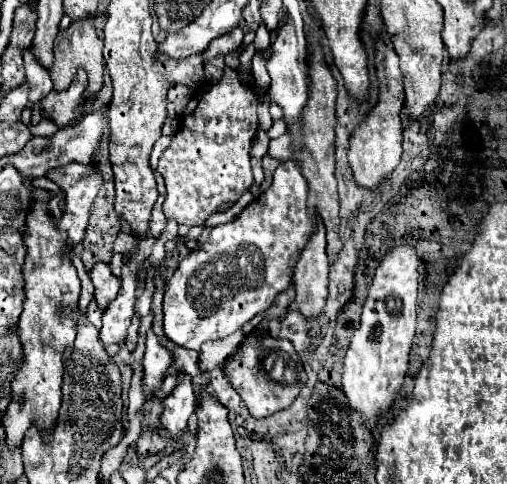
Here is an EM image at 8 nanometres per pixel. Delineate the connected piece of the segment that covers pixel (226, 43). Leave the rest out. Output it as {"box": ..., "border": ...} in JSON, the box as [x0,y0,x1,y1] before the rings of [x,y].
{"box":[202,26,244,60],"border":[[[240,26],[234,32],[230,32],[230,34],[214,38],[214,42],[210,42],[210,46],[202,52],[204,60],[212,60],[216,56],[226,56],[228,52],[236,50],[236,46],[242,44],[242,38],[244,38],[244,32],[242,32]]]}

